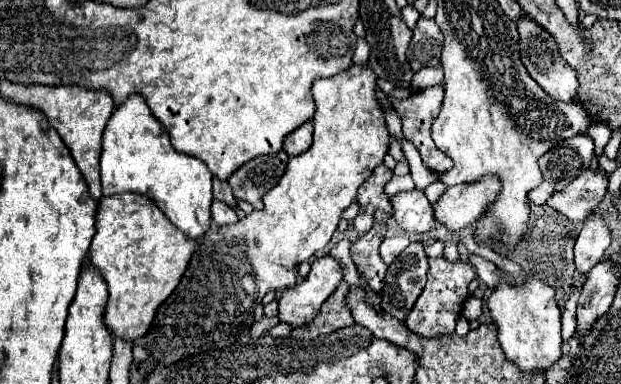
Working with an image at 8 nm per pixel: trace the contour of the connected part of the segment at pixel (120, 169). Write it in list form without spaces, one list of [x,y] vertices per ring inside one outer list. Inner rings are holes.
[[[137,94],[129,96],[109,118],[103,132],[101,152],[101,186],[103,196],[135,192],[149,196],[157,208],[177,226],[189,240],[203,238],[211,226],[211,180],[207,164],[199,158],[175,152],[163,126],[151,116],[151,110]]]

